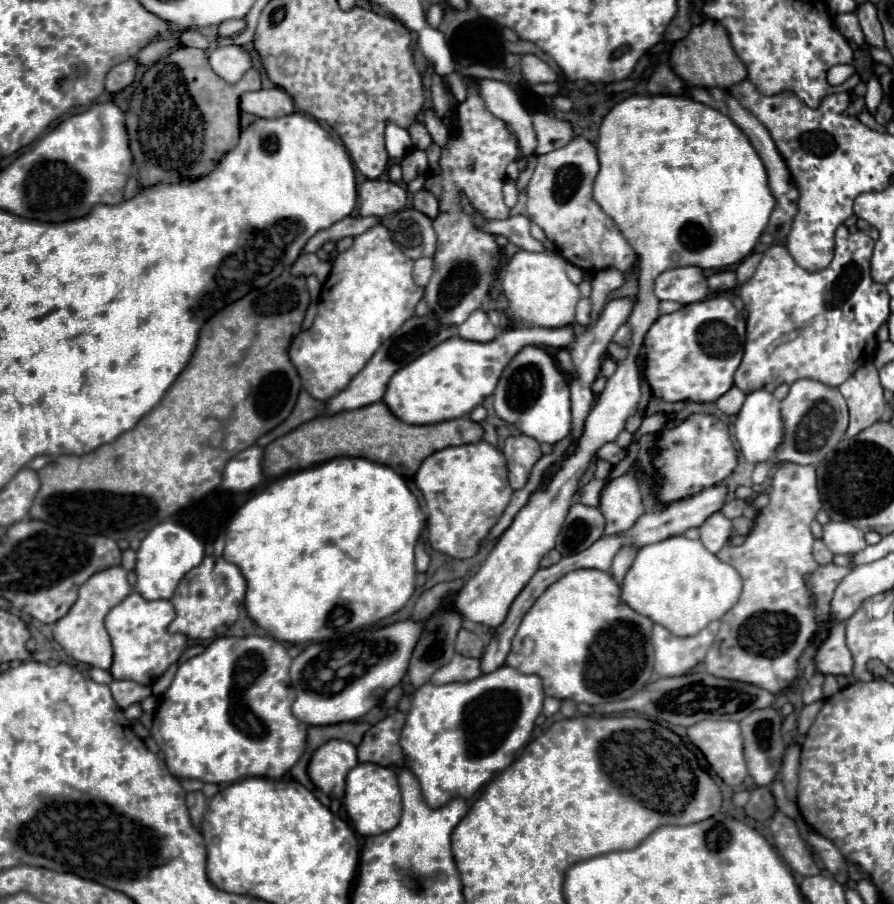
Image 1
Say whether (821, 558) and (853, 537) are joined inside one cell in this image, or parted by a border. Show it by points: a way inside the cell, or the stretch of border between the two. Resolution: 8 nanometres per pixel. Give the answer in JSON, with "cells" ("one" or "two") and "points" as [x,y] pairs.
{"cells":"two","points":[[821,539],[824,541],[824,544],[830,549],[830,552],[833,552],[837,557]]}

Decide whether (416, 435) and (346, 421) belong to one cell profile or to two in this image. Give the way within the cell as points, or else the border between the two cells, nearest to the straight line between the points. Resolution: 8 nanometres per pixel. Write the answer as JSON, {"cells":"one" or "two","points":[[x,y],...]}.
{"cells":"one","points":[[381,436]]}

